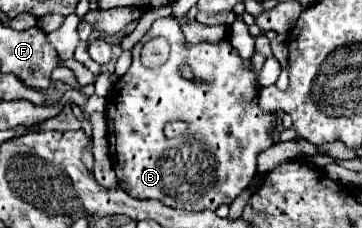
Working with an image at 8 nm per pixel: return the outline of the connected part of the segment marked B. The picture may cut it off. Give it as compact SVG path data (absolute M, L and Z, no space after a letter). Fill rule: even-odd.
M175 17L157 19L145 37L131 49L133 63L129 71L119 77L107 95L107 123L109 123L109 153L113 159L113 169L117 173L119 187L137 199L157 199L169 207L181 207L187 211L211 209L215 211L221 203L229 205L255 177L257 155L273 145L267 131L275 125L275 113L261 111L257 103L255 75L251 71L251 61L237 55L227 39L221 43L199 43L187 45L185 35ZM165 37L171 45L171 57L157 69L147 69L139 61L141 47L155 39ZM189 65L193 77L205 81L205 85L195 85L181 75L181 67ZM171 121L187 121L189 131L175 139L163 135L163 127Z

